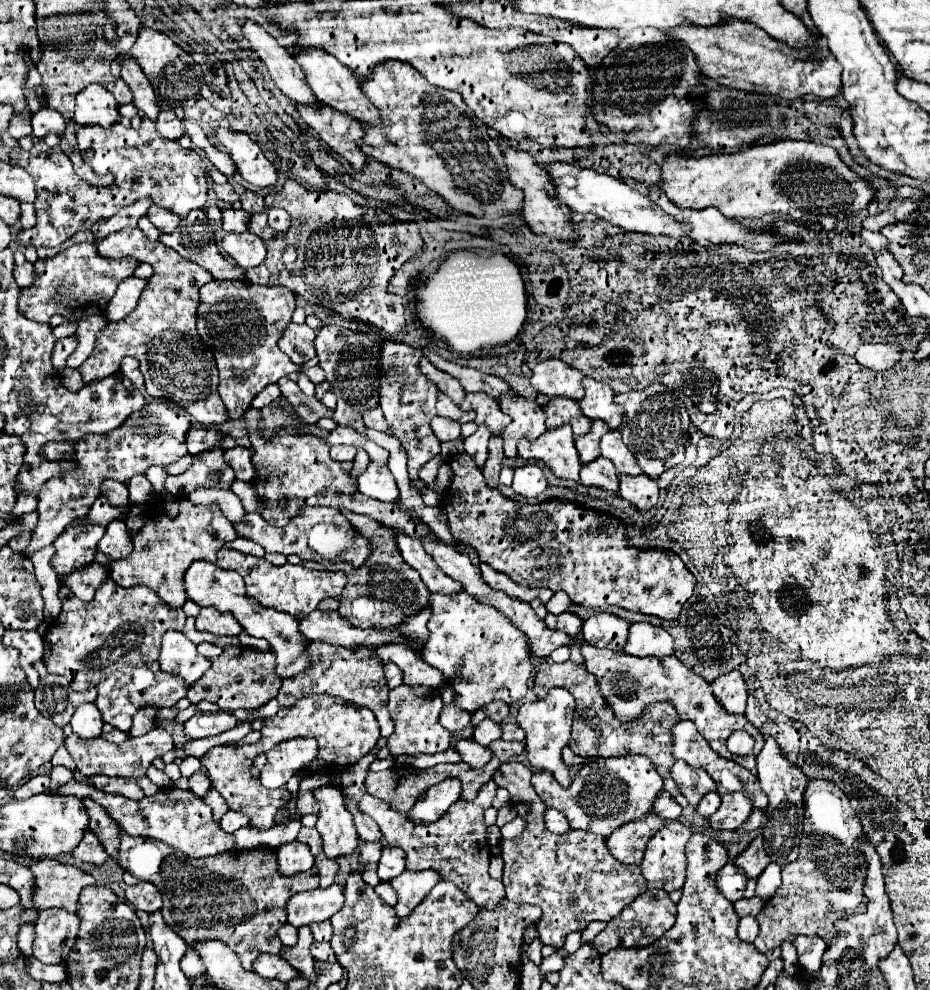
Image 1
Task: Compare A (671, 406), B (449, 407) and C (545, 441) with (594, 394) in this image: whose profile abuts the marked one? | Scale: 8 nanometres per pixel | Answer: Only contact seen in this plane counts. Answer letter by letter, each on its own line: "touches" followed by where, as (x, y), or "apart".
A: touches (623, 410)
B: apart
C: apart

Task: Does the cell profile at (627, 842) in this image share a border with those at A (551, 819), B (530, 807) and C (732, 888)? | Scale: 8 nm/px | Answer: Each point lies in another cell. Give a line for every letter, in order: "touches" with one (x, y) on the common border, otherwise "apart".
A: apart
B: touches (617, 859)
C: apart

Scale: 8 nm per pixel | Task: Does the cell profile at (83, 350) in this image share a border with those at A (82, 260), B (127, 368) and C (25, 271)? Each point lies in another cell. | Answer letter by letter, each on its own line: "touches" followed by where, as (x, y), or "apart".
A: touches (91, 315)
B: apart
C: apart

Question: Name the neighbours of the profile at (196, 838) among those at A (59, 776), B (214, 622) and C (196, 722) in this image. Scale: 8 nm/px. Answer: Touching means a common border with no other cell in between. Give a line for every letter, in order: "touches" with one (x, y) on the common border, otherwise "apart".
A: touches (62, 785)
B: apart
C: apart

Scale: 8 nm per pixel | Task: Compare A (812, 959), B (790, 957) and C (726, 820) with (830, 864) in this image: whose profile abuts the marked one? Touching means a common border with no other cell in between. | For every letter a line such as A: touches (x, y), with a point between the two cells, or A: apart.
A: touches (812, 936)
B: touches (786, 941)
C: apart

